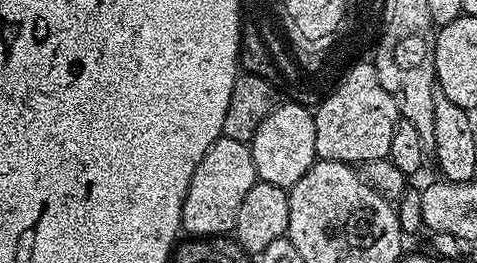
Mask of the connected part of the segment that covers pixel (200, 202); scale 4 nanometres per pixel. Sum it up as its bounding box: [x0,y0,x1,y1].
[180,135,257,238]

